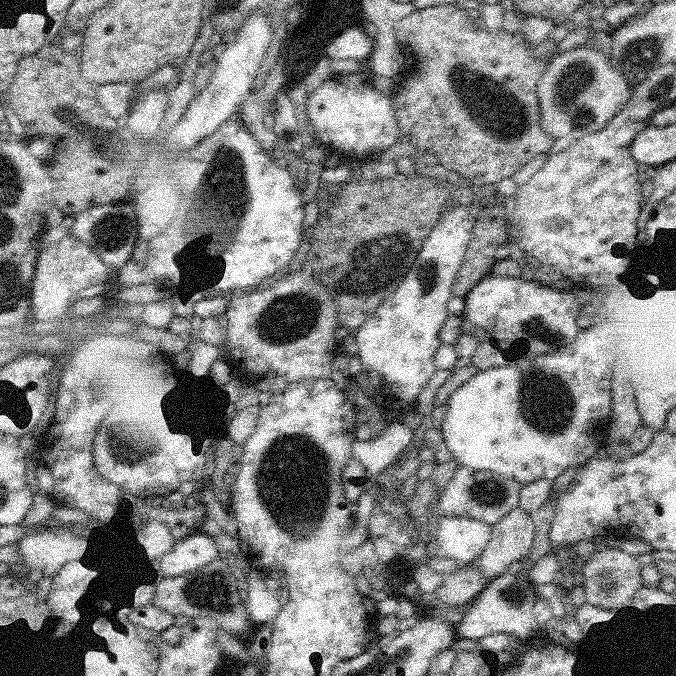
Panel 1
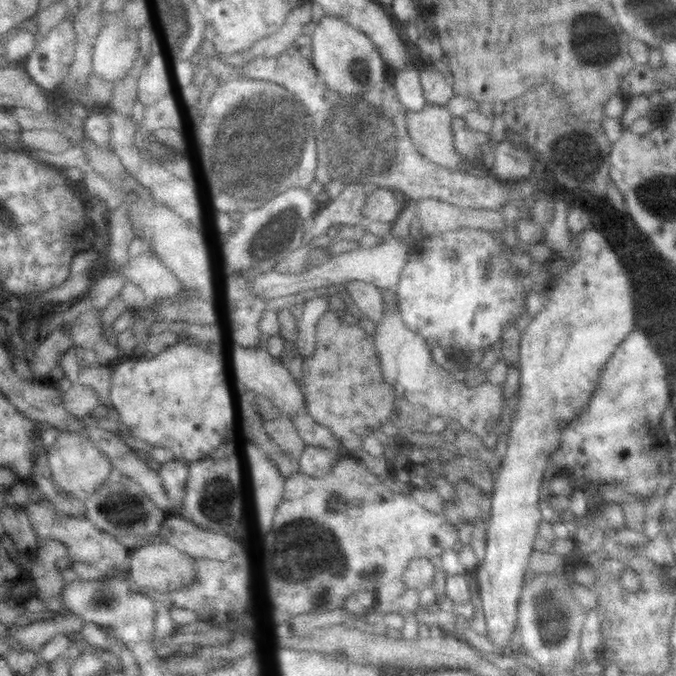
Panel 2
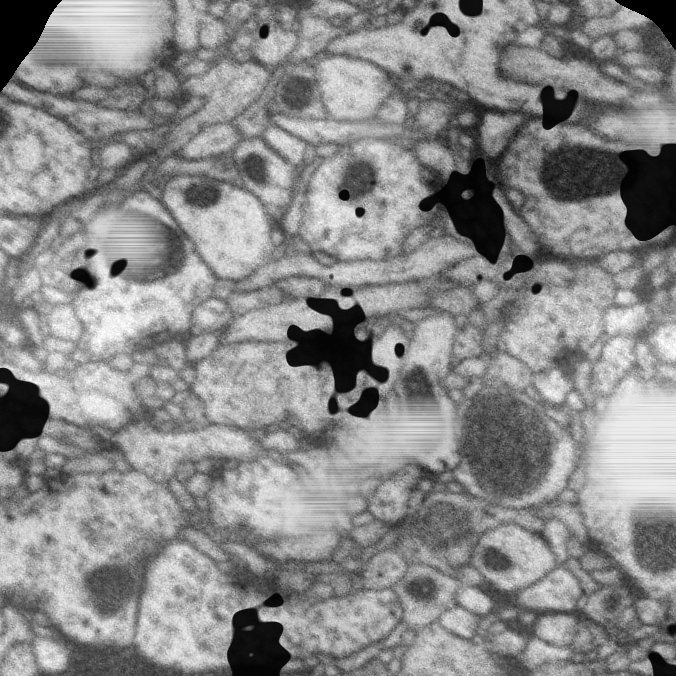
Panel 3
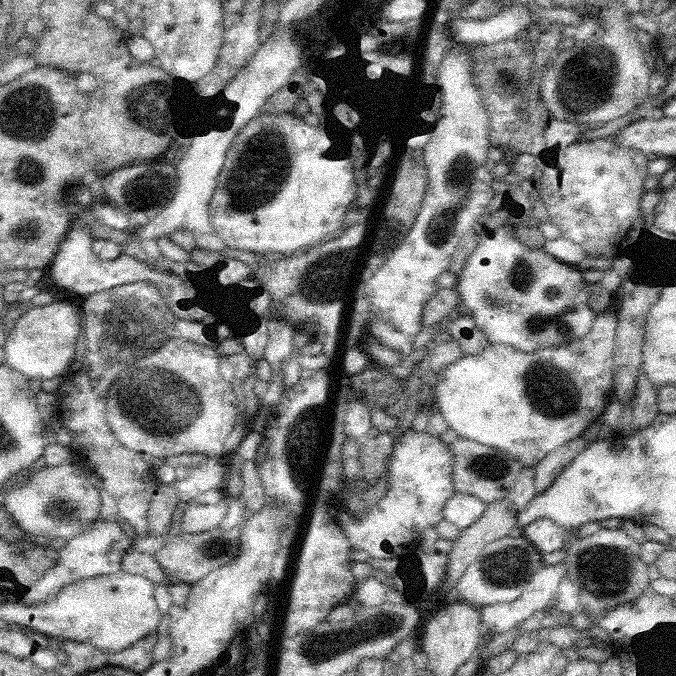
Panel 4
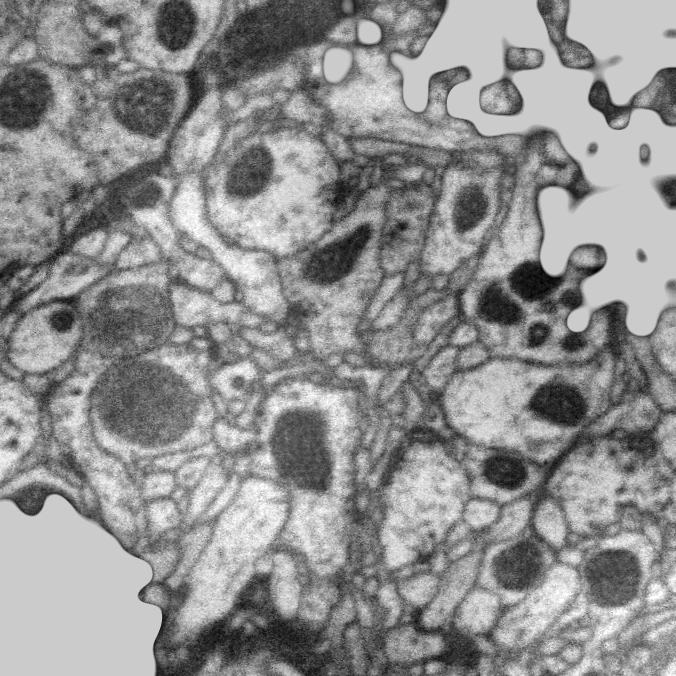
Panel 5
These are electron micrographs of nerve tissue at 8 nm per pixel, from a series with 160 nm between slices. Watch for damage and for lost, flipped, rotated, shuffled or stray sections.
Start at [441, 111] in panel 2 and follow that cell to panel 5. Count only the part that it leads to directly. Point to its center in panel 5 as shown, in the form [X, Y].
[141, 253]

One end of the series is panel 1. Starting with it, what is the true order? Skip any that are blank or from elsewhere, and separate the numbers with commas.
1, 4, 5, 2, 3

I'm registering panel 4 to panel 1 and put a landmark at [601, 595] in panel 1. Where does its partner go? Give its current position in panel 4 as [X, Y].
[593, 575]

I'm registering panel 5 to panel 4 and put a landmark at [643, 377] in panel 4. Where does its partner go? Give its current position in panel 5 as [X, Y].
[650, 379]

